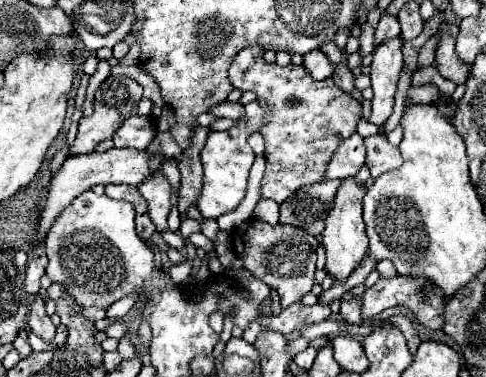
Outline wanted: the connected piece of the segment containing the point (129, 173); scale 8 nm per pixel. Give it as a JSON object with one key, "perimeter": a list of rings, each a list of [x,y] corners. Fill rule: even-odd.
{"perimeter":[[[112,148],[106,152],[90,152],[90,154],[80,154],[80,156],[70,156],[64,160],[62,168],[52,174],[50,178],[50,188],[48,188],[48,198],[44,204],[44,210],[38,218],[38,230],[36,230],[36,238],[42,242],[46,238],[46,234],[50,232],[52,224],[56,222],[56,218],[60,216],[60,212],[82,192],[90,190],[96,184],[130,184],[130,186],[138,186],[146,176],[154,174],[156,168],[160,170],[160,162],[164,160],[162,154],[156,156],[148,156],[144,150],[132,150],[132,148]]]}

